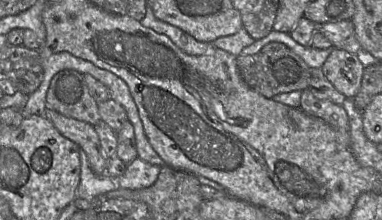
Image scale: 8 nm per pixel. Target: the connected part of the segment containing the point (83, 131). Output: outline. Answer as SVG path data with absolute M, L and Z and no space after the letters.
M51 109L45 110L45 117L64 137L76 143L85 152L90 168L95 174L107 174L109 159L103 153L94 126L84 121L68 118Z

